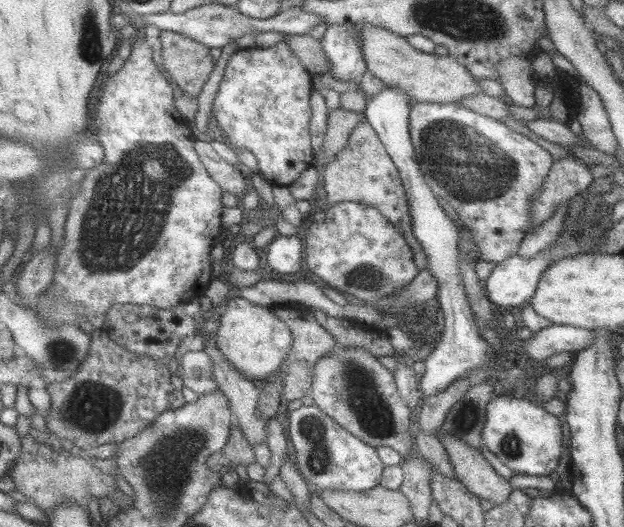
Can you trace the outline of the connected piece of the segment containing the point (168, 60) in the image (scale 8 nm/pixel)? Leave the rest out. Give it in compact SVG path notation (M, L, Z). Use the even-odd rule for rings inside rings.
M162 30L158 38L162 44L163 69L174 85L187 95L201 95L215 69L211 48L177 32Z

